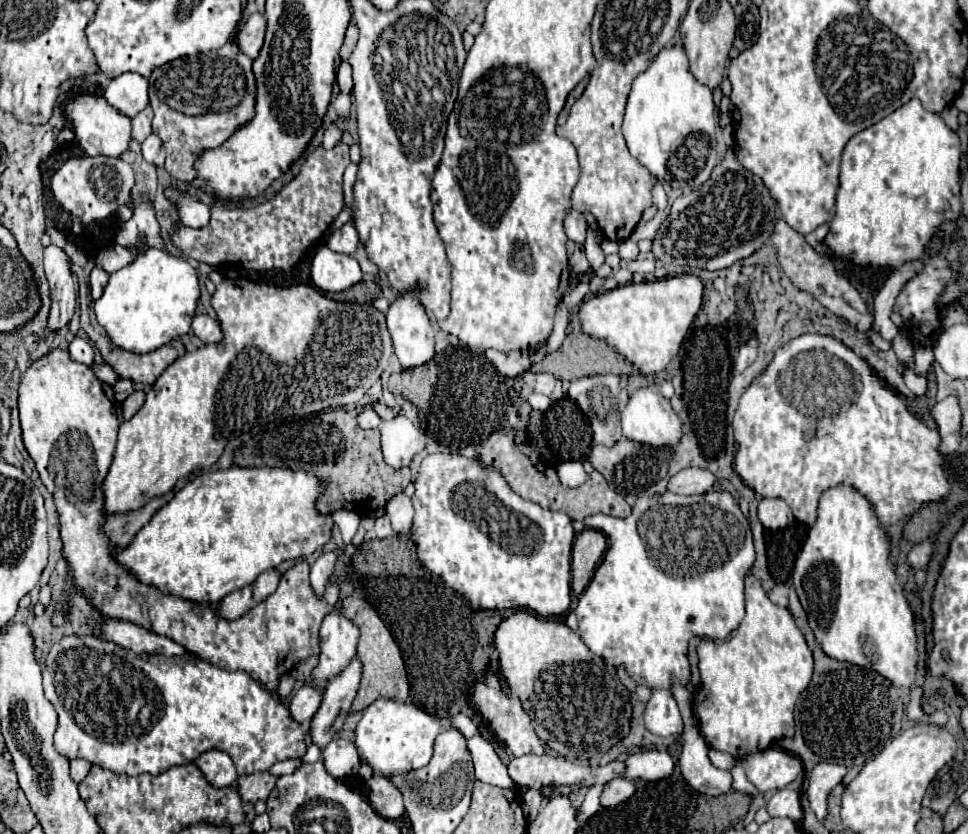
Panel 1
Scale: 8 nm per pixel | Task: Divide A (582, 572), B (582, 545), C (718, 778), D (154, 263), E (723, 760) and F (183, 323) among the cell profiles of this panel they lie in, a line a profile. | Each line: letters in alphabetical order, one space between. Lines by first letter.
A B
C
D F
E

